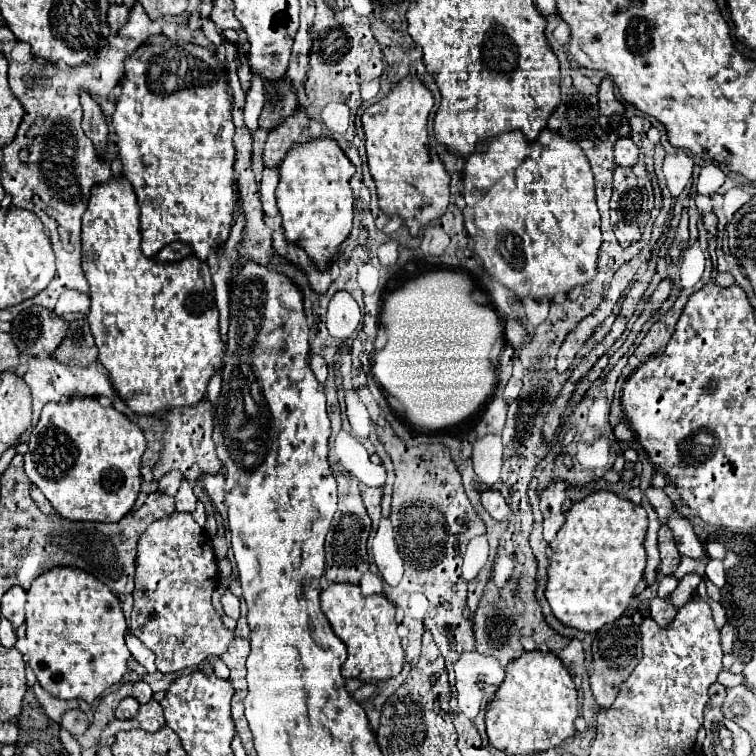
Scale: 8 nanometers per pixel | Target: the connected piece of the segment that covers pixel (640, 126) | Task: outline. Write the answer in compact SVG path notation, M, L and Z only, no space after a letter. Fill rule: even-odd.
M634 115L630 119L630 129L632 129L632 133L646 133L650 129L650 121L642 115Z

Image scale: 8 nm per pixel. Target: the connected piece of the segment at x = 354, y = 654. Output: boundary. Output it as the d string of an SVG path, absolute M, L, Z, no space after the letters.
M332 583L320 593L320 603L334 633L348 647L348 659L342 665L342 675L346 679L354 677L362 681L386 681L402 671L406 663L406 653L396 633L396 609L384 595L364 597L358 585Z

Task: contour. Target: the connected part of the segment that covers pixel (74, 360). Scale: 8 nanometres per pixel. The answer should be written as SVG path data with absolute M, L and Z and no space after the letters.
M86 319L72 321L72 329L60 343L60 349L54 353L54 357L60 363L78 365L78 367L88 367L98 359L98 349Z

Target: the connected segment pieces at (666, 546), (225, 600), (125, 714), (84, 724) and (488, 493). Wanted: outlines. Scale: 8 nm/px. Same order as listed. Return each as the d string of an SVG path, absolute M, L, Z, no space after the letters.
M666 525L660 527L658 545L660 545L660 557L662 557L660 573L662 575L672 575L676 571L676 567L680 565L680 553L678 553L676 543L672 539L672 533L670 533L670 529Z
M224 591L222 593L222 607L224 607L226 615L230 615L232 619L238 619L238 615L240 615L240 601L238 601L238 597L232 591Z
M124 697L116 707L116 719L132 719L138 713L138 701L134 697Z
M72 709L68 713L62 715L62 723L60 723L70 735L82 735L88 729L88 717L80 711L80 709Z
M484 489L484 491L482 491L482 505L484 505L484 509L486 509L496 521L506 519L508 513L510 513L510 507L508 507L506 499L504 499L502 493L496 491L496 489Z

